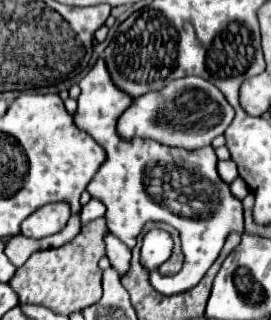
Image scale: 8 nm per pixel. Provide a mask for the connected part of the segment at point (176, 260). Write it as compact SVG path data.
M148 222L144 226L144 228L156 227L164 228L164 230L168 231L172 235L172 239L174 241L172 254L170 258L160 266L159 271L161 274L167 276L174 275L180 271L184 262L184 256L181 250L181 241L179 238L179 233L172 226L168 226L168 224L162 224L161 222Z

